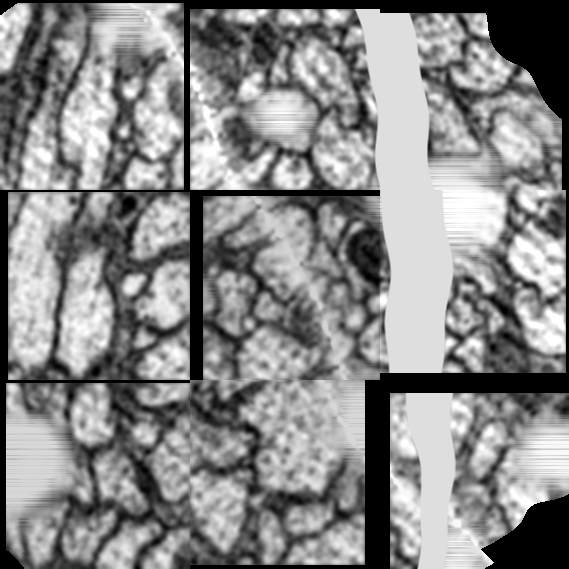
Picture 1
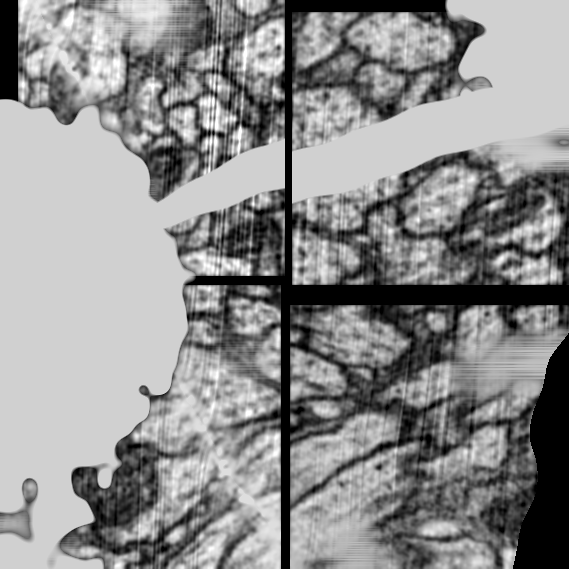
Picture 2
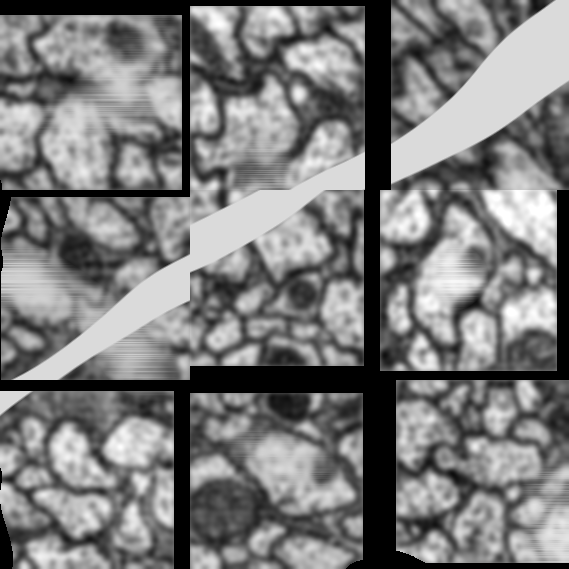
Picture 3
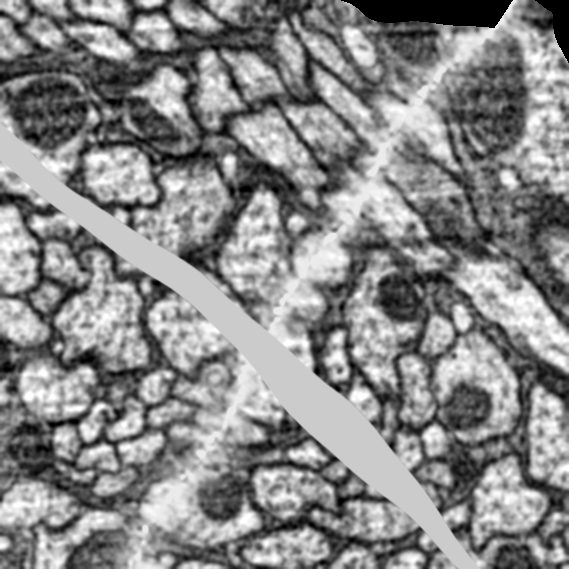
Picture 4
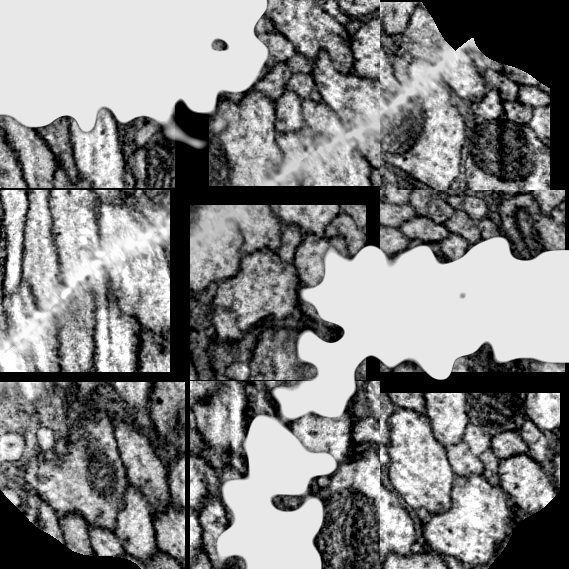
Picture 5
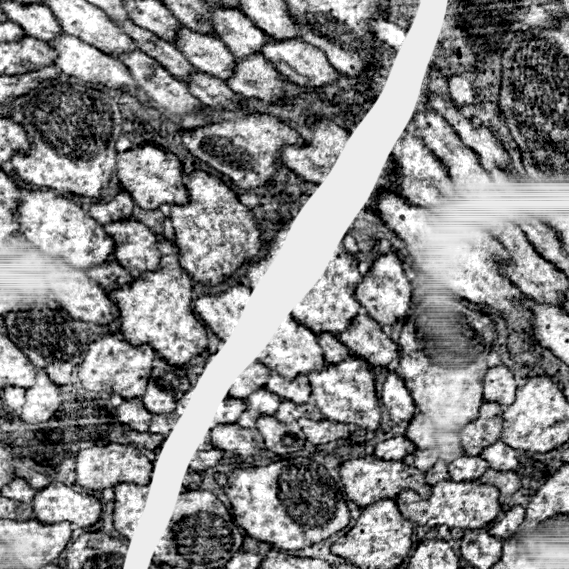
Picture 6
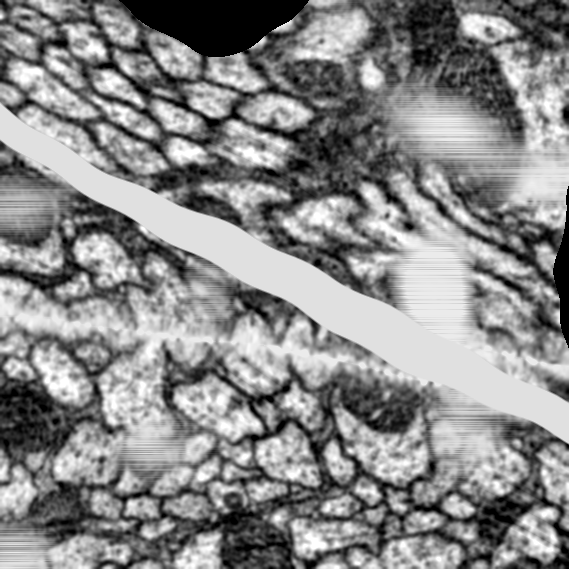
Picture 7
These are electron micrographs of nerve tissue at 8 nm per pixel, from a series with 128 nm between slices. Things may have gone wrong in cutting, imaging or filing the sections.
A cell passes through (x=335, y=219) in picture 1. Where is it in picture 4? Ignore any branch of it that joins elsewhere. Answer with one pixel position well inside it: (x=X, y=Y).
(x=246, y=432)

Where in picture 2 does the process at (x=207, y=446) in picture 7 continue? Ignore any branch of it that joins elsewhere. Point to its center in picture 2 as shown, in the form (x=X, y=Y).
(x=238, y=146)

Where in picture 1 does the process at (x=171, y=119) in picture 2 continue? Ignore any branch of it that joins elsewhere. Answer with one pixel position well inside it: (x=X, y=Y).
(x=380, y=293)

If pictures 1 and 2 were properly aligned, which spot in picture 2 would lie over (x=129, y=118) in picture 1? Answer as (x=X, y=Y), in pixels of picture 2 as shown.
(x=205, y=511)

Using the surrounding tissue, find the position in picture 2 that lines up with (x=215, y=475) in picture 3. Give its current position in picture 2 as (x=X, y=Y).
(x=95, y=77)

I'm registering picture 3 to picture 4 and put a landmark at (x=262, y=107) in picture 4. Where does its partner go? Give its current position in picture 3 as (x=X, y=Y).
(x=339, y=57)

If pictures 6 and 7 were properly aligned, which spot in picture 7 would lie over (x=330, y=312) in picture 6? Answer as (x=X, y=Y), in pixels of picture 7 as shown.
(x=259, y=368)

